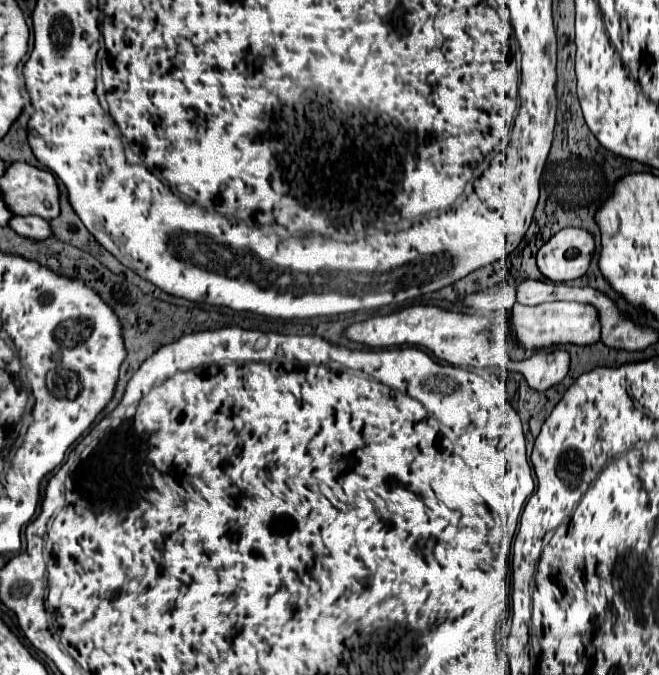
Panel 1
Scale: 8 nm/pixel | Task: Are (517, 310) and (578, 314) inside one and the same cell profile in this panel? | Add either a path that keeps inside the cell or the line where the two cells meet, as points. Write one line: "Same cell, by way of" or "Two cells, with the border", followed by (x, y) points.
Same cell, by way of (547, 319)

